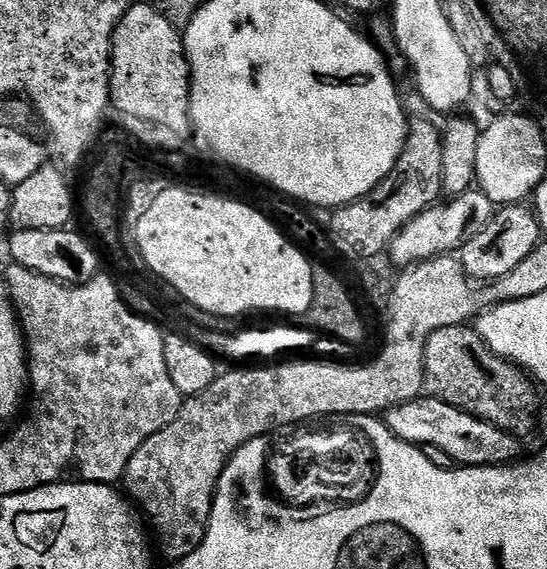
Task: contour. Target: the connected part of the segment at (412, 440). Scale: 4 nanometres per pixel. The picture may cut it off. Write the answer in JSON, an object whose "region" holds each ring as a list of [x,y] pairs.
{"region":[[[423,395],[421,398],[410,400],[406,404],[397,404],[394,408],[386,411],[384,422],[390,427],[391,432],[399,436],[404,442],[415,446],[425,446],[427,449],[435,448],[436,451],[443,452],[448,459],[454,460],[450,462],[458,466],[489,468],[491,464],[513,464],[520,456],[518,453],[519,437],[508,434],[464,410],[456,410],[456,406],[448,406],[448,402],[440,402],[435,396]]]}

